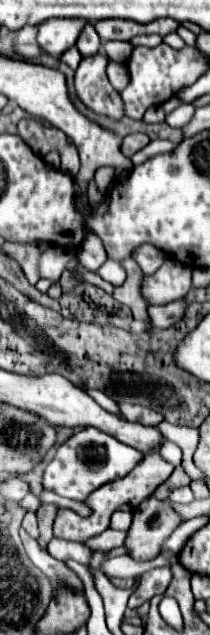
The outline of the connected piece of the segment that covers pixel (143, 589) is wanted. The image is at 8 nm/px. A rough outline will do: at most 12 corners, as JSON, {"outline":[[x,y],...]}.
{"outline":[[168,567],[142,573],[127,607],[166,591],[172,573]]}

